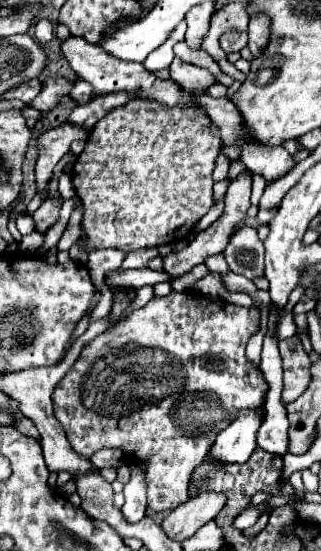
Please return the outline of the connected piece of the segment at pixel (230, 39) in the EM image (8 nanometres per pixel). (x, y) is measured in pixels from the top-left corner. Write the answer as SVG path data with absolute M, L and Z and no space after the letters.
M226 30L220 36L220 48L230 54L230 52L240 52L244 46L248 44L248 32L240 32L240 30Z

